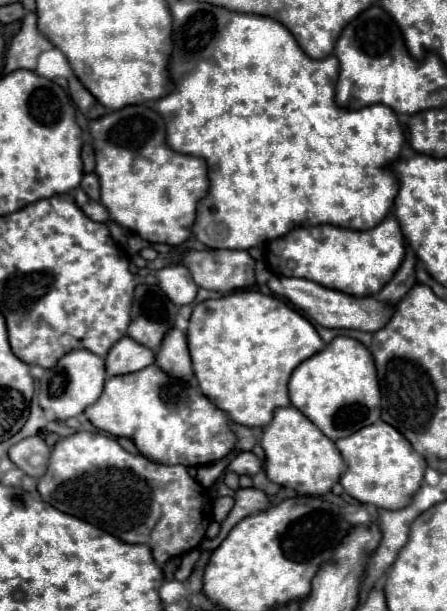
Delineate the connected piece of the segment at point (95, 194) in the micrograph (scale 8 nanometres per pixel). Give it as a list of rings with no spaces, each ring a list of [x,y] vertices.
[[[86,173],[80,187],[86,191],[86,195],[90,195],[90,199],[100,199],[100,181],[94,173]]]

